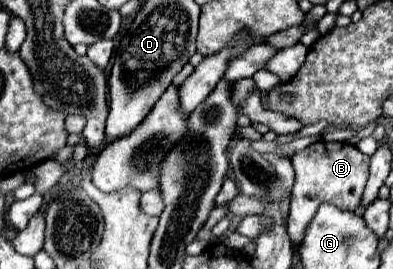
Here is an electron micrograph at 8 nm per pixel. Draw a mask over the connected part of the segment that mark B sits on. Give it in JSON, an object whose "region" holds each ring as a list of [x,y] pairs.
{"region":[[[316,142],[302,150],[300,154],[294,154],[292,166],[296,172],[294,186],[290,195],[290,209],[288,214],[288,236],[294,246],[298,246],[304,238],[306,226],[314,218],[316,210],[324,202],[338,202],[340,210],[356,210],[360,206],[362,190],[368,180],[368,166],[370,156],[362,154],[356,146],[346,142]]]}

